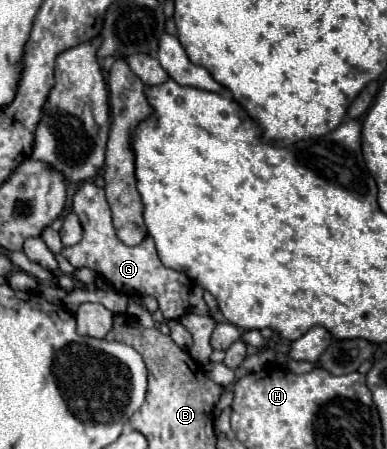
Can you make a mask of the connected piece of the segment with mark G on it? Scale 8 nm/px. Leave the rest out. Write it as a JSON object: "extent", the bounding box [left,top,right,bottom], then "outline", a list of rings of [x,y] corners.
{"extent":[63,182,191,320],"outline":[[[85,182],[77,190],[77,194],[73,196],[73,210],[83,224],[83,240],[75,246],[63,248],[63,256],[75,268],[87,266],[87,268],[95,270],[99,276],[103,276],[121,294],[131,294],[131,290],[133,290],[141,296],[153,296],[159,304],[159,310],[169,320],[183,318],[189,312],[187,292],[191,288],[191,280],[183,272],[171,270],[171,268],[161,264],[151,236],[147,236],[141,244],[137,244],[133,248],[125,246],[117,238],[113,222],[111,222],[111,210],[109,210],[103,188],[97,188],[95,184]]]}

